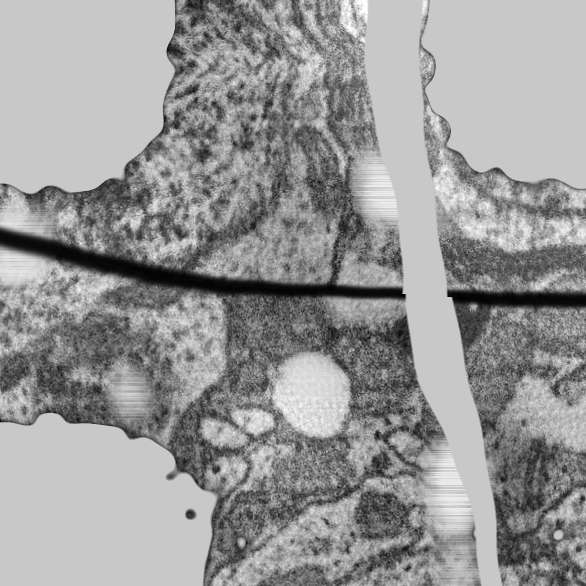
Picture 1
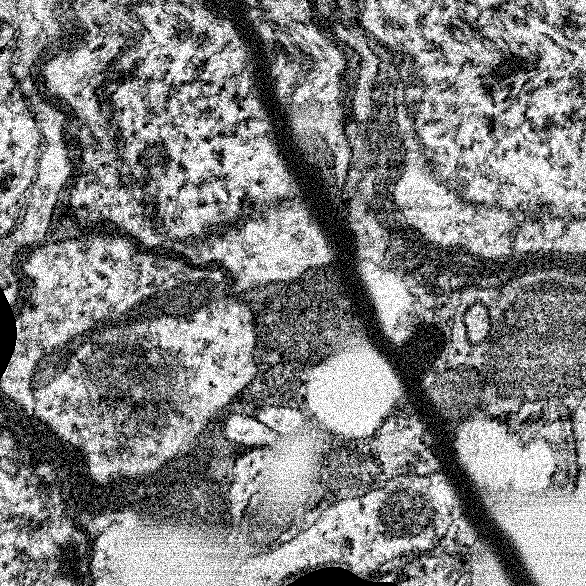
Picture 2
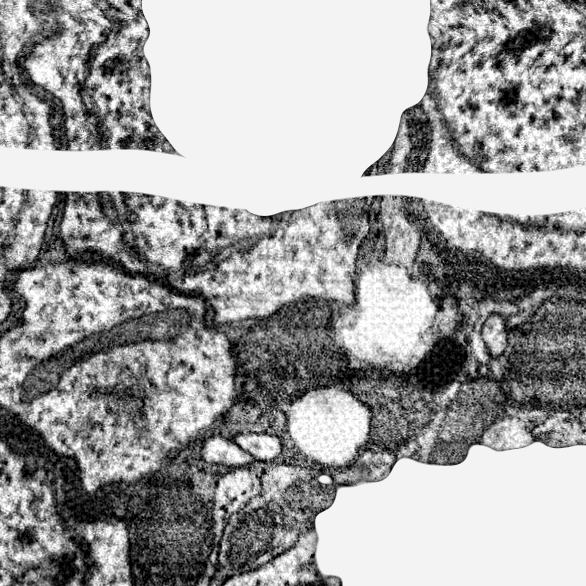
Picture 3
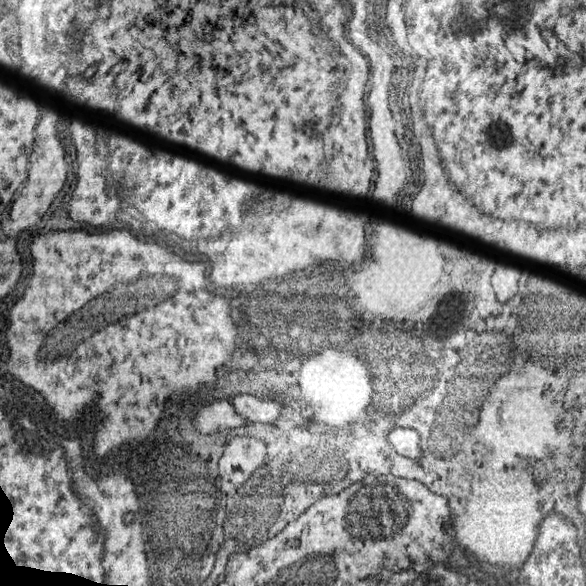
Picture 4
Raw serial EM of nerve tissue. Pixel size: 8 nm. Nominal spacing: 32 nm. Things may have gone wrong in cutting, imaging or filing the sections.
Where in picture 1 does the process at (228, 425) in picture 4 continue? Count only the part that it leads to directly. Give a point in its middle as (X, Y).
(220, 433)

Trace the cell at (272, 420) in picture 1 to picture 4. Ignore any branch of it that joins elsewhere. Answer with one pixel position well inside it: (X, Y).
(255, 410)

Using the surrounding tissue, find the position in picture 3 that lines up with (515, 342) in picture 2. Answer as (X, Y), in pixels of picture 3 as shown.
(533, 357)

